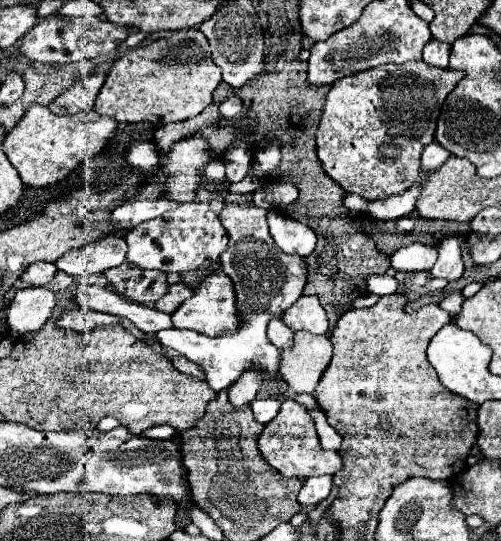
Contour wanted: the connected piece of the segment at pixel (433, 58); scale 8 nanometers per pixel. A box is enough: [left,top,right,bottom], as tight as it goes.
[423,40,451,68]

